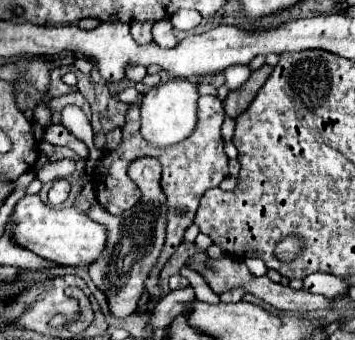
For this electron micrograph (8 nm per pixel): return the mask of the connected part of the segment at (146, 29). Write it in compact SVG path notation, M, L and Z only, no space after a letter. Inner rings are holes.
M134 22L130 26L130 33L139 44L147 44L152 39L152 22Z

